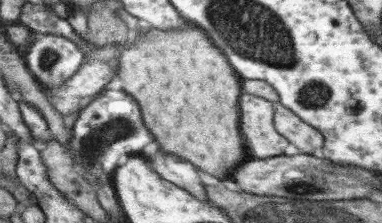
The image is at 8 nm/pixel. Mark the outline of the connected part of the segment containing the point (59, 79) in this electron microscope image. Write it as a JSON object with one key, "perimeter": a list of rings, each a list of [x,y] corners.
{"perimeter":[[[35,33],[23,58],[25,68],[43,88],[55,88],[72,77],[72,68],[78,68],[80,54],[72,54],[72,42],[62,36]]]}

